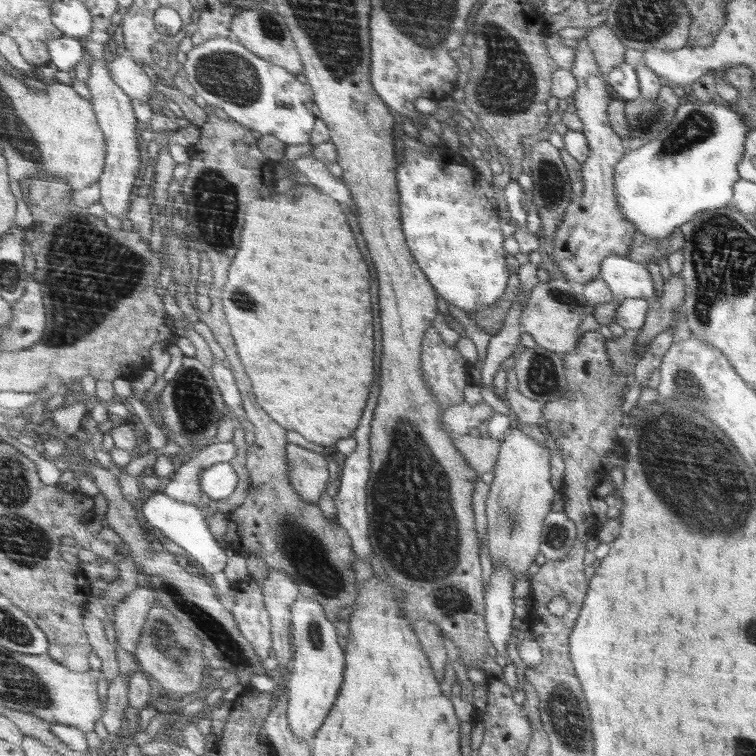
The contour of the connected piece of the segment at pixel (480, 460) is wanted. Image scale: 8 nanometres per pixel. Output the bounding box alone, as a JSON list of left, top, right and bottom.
[453,435,502,474]

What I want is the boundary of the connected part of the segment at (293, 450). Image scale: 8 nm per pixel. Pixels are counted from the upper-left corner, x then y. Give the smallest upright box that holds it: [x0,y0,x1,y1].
[286,443,329,504]

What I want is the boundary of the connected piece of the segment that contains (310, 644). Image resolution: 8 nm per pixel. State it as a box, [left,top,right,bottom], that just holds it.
[288,596,345,742]

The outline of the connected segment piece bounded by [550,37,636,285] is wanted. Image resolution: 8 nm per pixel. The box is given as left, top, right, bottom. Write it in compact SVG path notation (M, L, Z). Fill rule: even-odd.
M586 37L578 39L575 49L575 59L569 71L577 80L578 86L574 91L574 108L583 122L582 134L586 137L590 154L587 160L581 163L581 177L583 180L583 193L578 202L572 203L567 209L559 230L551 240L550 258L555 262L556 268L564 274L568 281L576 281L584 285L599 276L600 266L605 258L612 254L628 257L632 236L636 232L633 222L624 219L620 206L616 200L615 169L627 152L623 141L610 123L608 108L614 99L606 89L607 75L601 71L596 62L593 50Z

